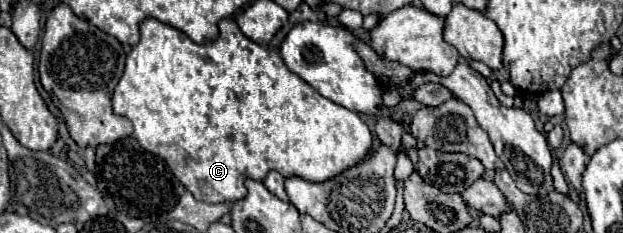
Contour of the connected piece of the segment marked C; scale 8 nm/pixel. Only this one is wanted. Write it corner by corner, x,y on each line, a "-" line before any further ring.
158,19
142,21
140,33
142,33
142,39
128,53
124,75
120,77
120,81
118,81
116,89
114,89
114,95
112,95
114,113
124,115
124,117
128,117
132,121
136,141
146,151
162,157
166,161
166,165
170,167
170,171
176,175
176,179
180,183
184,183
186,189
194,197
198,197
200,201
207,203
234,203
234,201
240,201
244,197
244,181
248,177
252,177
256,181
264,181
268,171
272,171
272,169
278,171
284,177
302,177
302,179
312,181
312,183
322,183
322,181
328,181
330,177
336,177
338,173
342,173
342,171
362,163
370,155
374,141
372,141
372,133
370,133
368,125
360,119
360,115
350,111
350,109
346,109
346,107
342,107
342,105
332,103
330,99
322,97
316,89
306,85
306,81
302,81
296,73
290,73
290,69
286,69
282,57
276,51
270,51
270,49
250,41
248,37
244,37
240,27
238,27
238,23
234,19
222,19
222,33
220,33
220,37
216,41
212,41
212,43
206,43
206,45
194,43
186,33
182,33
182,31
162,23

